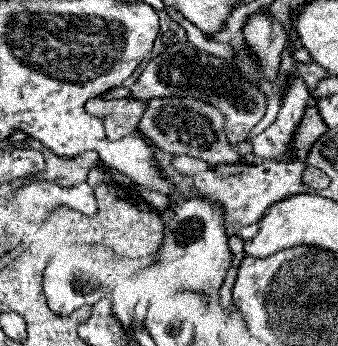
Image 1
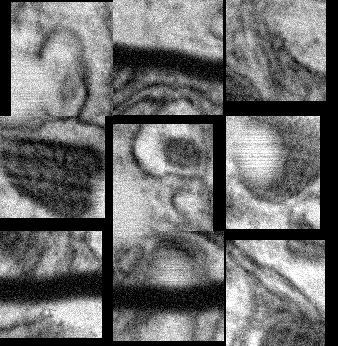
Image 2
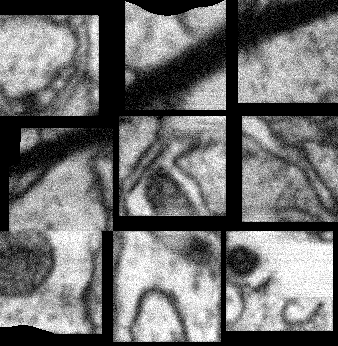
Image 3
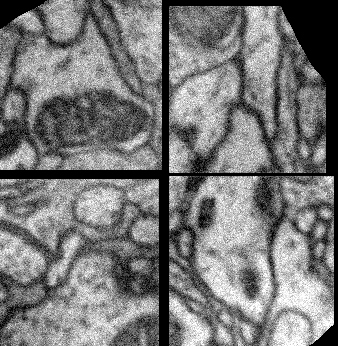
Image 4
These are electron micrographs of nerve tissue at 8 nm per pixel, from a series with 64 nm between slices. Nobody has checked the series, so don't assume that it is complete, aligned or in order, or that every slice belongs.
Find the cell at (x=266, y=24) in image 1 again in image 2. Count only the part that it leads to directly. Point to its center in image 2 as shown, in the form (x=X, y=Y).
(x=248, y=49)

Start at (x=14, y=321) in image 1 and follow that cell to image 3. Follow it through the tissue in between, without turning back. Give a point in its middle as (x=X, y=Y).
(x=305, y=305)

